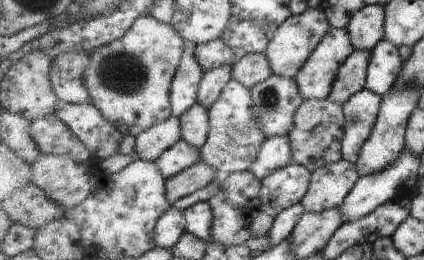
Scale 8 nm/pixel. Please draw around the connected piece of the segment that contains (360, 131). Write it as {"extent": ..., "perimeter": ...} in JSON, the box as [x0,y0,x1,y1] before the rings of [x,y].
{"extent":[342,89,385,163],"perimeter":[[[365,89],[345,103],[346,135],[342,149],[347,161],[357,163],[361,159],[365,143],[375,133],[377,120],[381,117],[383,101],[385,101],[383,95]]]}

